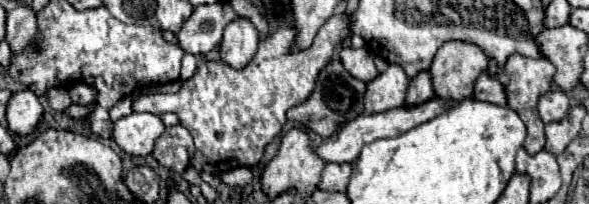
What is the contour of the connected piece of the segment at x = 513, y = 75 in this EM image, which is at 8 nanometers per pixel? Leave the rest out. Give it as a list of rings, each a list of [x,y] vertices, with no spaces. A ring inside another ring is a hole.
[[[511,55],[503,69],[499,69],[495,65],[495,61],[491,61],[487,67],[487,73],[489,73],[489,77],[493,77],[495,81],[499,81],[505,87],[507,107],[513,109],[527,127],[527,139],[523,145],[525,151],[529,155],[537,155],[539,151],[543,151],[543,145],[545,145],[545,133],[543,133],[545,125],[537,113],[537,99],[541,97],[541,93],[547,93],[551,89],[551,77],[555,73],[553,65],[547,59],[529,59],[529,57],[521,57],[521,55]]]

